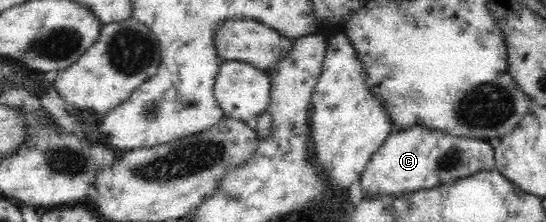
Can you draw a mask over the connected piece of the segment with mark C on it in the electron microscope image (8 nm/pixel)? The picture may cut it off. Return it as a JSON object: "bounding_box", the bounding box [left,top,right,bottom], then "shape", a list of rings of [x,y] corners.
{"bounding_box":[361,124,495,198],"shape":[[[420,124],[393,131],[370,157],[365,170],[361,173],[361,187],[364,197],[374,198],[398,194],[410,195],[421,189],[432,189],[440,184],[452,184],[452,181],[469,177],[480,171],[495,169],[495,151],[488,140],[478,137],[454,137]]]}

